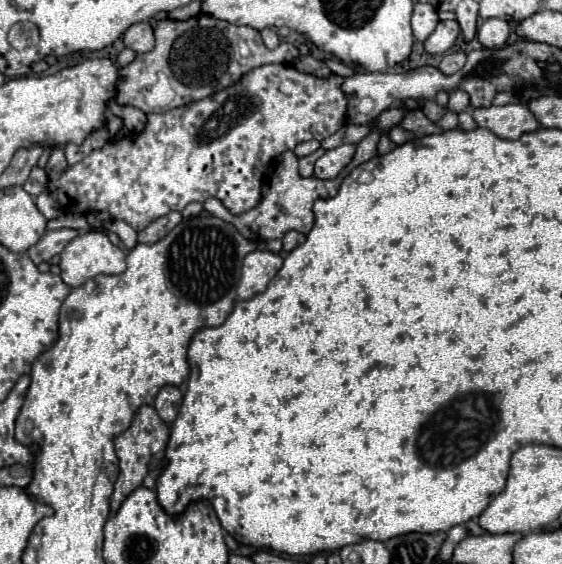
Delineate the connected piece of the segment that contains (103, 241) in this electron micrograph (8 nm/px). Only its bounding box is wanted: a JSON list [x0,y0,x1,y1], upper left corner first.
[60,232,126,288]

